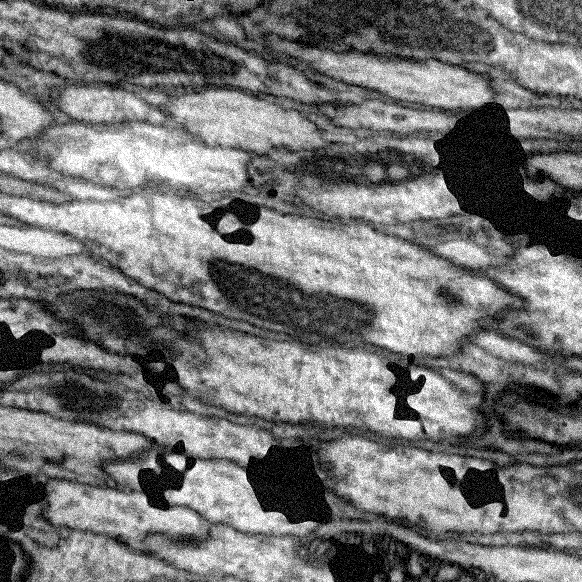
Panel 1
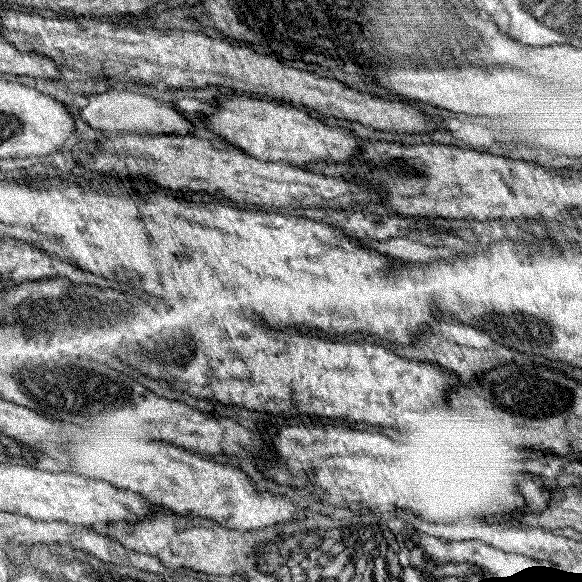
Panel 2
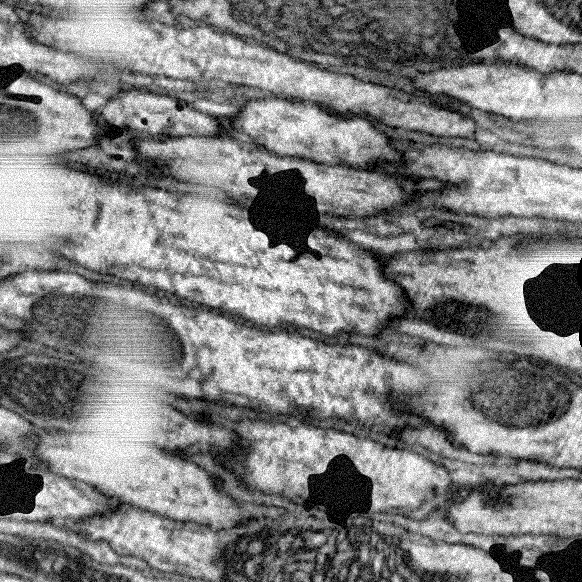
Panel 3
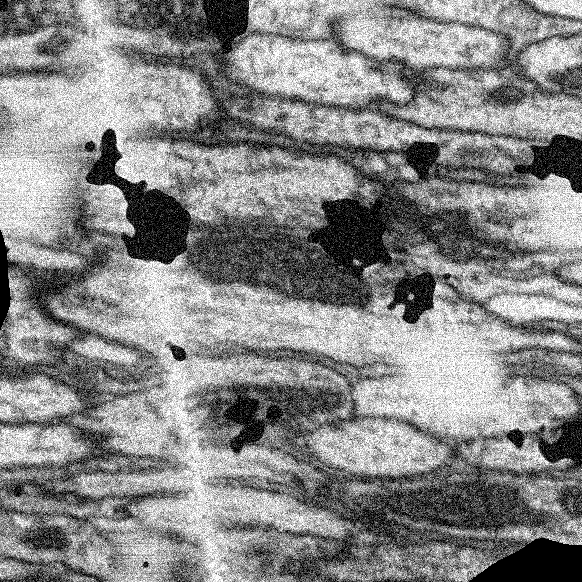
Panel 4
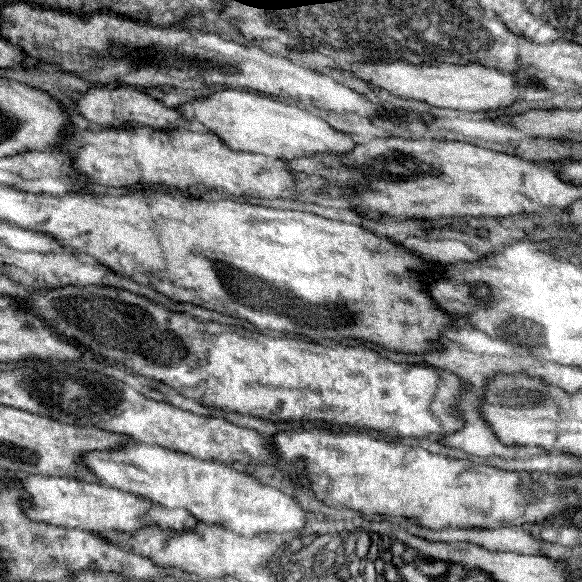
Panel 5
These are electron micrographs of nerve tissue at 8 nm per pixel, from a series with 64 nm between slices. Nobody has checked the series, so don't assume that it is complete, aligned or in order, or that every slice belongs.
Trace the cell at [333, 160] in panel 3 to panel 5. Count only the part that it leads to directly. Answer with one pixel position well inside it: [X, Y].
[245, 121]

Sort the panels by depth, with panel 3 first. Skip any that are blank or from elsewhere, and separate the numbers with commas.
3, 2, 5, 1, 4

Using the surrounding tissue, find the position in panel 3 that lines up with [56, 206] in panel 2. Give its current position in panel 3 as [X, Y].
[66, 204]

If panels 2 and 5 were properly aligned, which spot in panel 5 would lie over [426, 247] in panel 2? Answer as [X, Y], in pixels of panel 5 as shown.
[436, 244]

